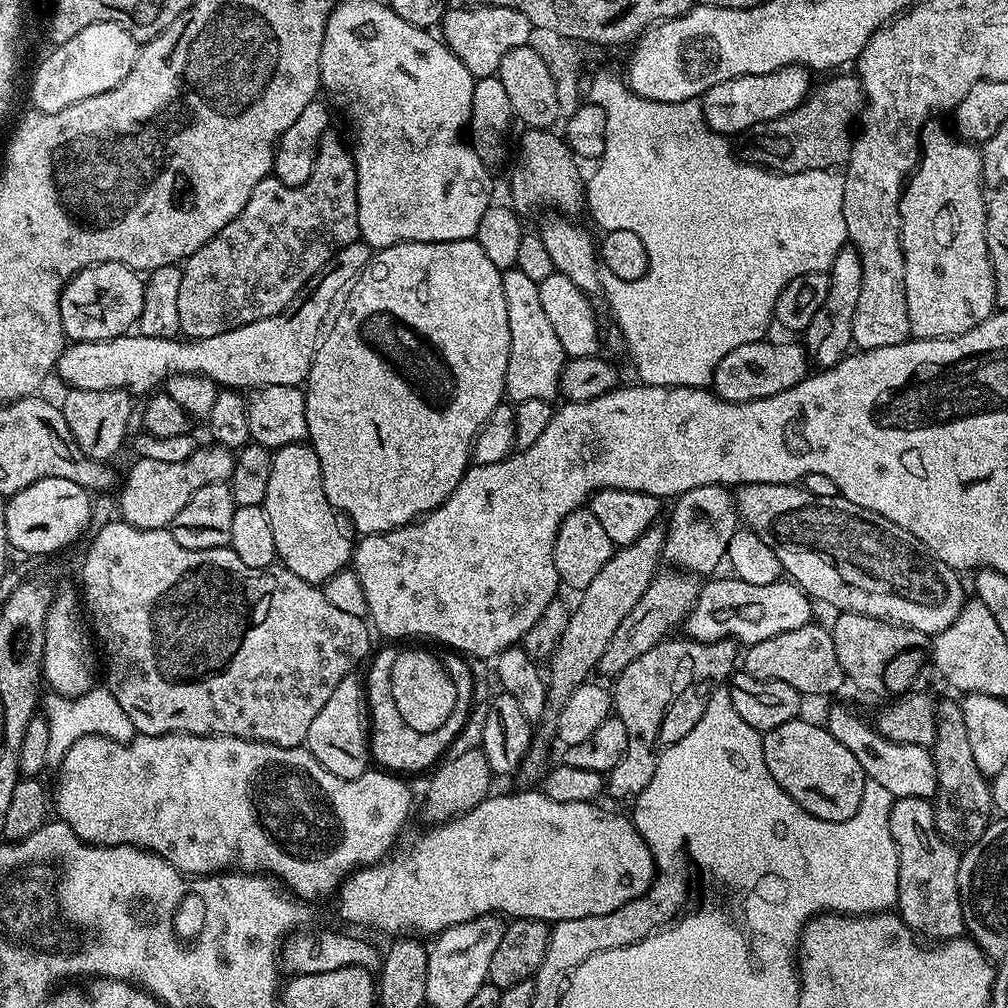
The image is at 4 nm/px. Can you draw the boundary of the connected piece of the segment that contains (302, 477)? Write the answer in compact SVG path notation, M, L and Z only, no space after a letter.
M311 443L287 444L271 455L272 469L262 507L266 518L270 518L279 563L298 578L323 585L336 572L349 567L353 541L348 541L347 534L340 529L337 513L326 498L322 466Z

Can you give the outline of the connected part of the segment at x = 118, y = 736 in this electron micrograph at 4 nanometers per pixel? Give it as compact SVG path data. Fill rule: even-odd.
M94 686L85 696L58 696L48 694L42 700L42 715L49 726L49 761L59 762L83 736L109 736L111 740L129 741L137 735L136 728L126 718L126 710L118 706L116 696L107 687Z

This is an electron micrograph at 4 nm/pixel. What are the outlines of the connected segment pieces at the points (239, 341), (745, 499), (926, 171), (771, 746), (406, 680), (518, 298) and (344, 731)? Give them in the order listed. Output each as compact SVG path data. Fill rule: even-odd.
M363 242L347 244L332 255L322 270L310 277L304 289L277 316L217 336L198 340L125 334L109 340L78 340L69 343L56 359L55 375L60 375L68 383L69 389L122 388L133 394L151 393L159 389L168 377L177 374L204 376L228 390L255 390L275 384L303 385L308 379L312 361L316 358L322 329L333 315L332 303L341 299L342 293L360 275L373 255L373 249Z
M745 484L734 492L739 519L746 523L747 531L758 534L774 554L778 554L781 569L799 584L813 601L836 608L837 613L857 612L877 616L879 620L891 620L905 624L925 634L946 630L958 618L966 603L964 588L955 571L945 564L937 563L931 552L902 526L866 510L854 506L837 494L822 498L807 492L796 484Z
M930 128L922 136L920 163L908 177L904 193L900 195L900 245L904 251L904 285L910 333L921 340L943 340L945 336L961 336L966 334L966 330L974 330L974 326L992 315L996 308L996 291L986 250L986 192L982 187L981 153L951 131Z
M804 719L782 722L782 726L774 726L774 730L763 733L766 766L774 782L778 782L778 786L782 786L782 790L786 790L786 794L790 794L794 802L798 802L798 806L823 820L842 822L855 814L862 802L866 783L864 771L858 758L854 758L854 754L850 754L850 750L846 750L846 746L842 746L842 742L838 742L838 738L834 738L834 734L830 734L827 727L820 725L819 728L818 725Z
M408 648L405 652L397 651L392 661L392 693L394 706L402 714L405 728L419 732L433 732L442 727L450 718L456 705L456 682L451 671L444 669L444 664L436 656L423 652L420 648Z
M516 267L509 268L502 275L502 294L506 294L506 318L510 322L510 358L506 366L506 378L504 379L504 391L507 399L512 402L522 400L546 400L551 401L552 395L555 397L560 391L560 375L564 369L564 361L566 359L562 350L562 342L558 342L558 334L554 334L554 326L550 326L550 318L546 318L546 310L542 310L542 302L540 301L540 285L534 282L534 278L528 277L527 274L522 274L522 270Z
M349 674L338 682L334 694L330 694L330 702L318 710L318 718L310 726L310 734L306 741L309 752L330 770L330 774L338 774L343 780L353 780L370 768L370 728L366 711L366 684L356 674Z

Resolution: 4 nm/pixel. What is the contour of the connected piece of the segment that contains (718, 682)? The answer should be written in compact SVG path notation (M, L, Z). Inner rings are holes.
M665 638L655 644L642 658L634 658L620 676L615 677L614 712L622 722L626 722L626 754L614 770L607 773L606 792L616 800L628 800L638 797L646 786L650 786L650 778L654 778L654 770L658 766L658 758L670 748L674 742L685 740L696 730L698 718L702 718L702 710L706 710L706 702L713 690L721 687L731 677L738 664L737 641L726 640L672 640Z

